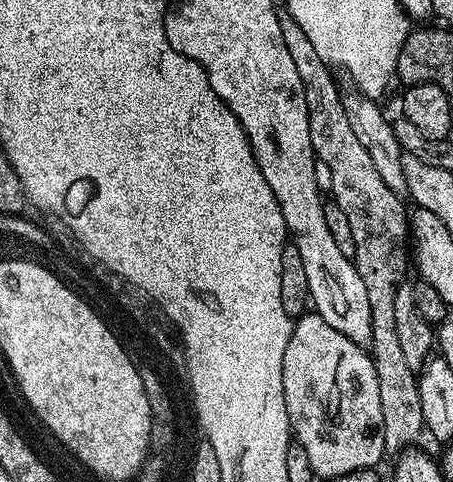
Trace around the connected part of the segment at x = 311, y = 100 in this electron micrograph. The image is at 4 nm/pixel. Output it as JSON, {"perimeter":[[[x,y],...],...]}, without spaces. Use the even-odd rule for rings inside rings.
{"perimeter":[[[291,18],[281,19],[282,34],[286,38],[286,48],[290,50],[290,56],[294,58],[294,66],[298,66],[298,74],[302,74],[304,89],[306,90],[306,102],[308,103],[308,117],[310,118],[310,134],[312,145],[316,151],[319,163],[328,167],[332,175],[332,192],[334,202],[350,218],[350,234],[354,234],[354,246],[356,254],[354,263],[358,274],[362,274],[362,282],[366,282],[366,294],[370,294],[370,310],[372,311],[372,343],[370,355],[376,366],[378,374],[378,390],[382,398],[382,422],[384,423],[384,446],[389,453],[399,453],[407,449],[416,439],[420,432],[425,431],[424,419],[422,418],[422,398],[418,394],[417,373],[406,362],[402,354],[402,346],[398,344],[398,325],[394,318],[394,294],[398,294],[402,281],[405,279],[404,271],[410,268],[410,233],[408,230],[409,213],[404,212],[404,204],[401,197],[386,182],[382,182],[382,174],[374,170],[374,162],[370,162],[370,154],[366,154],[366,146],[358,142],[354,130],[344,113],[342,92],[336,89],[332,81],[333,69],[324,63],[324,59],[310,46],[310,38],[302,34],[298,22]]]}

